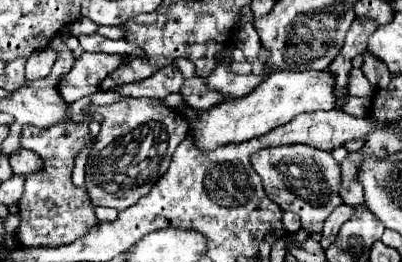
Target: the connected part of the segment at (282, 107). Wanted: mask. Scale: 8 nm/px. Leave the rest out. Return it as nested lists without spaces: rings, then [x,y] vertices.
[[[275,71],[265,77],[247,97],[219,103],[197,121],[191,121],[191,135],[203,149],[215,149],[227,143],[241,143],[259,135],[269,133],[271,129],[289,123],[295,115],[311,113],[319,109],[335,109],[335,75],[331,71]]]

